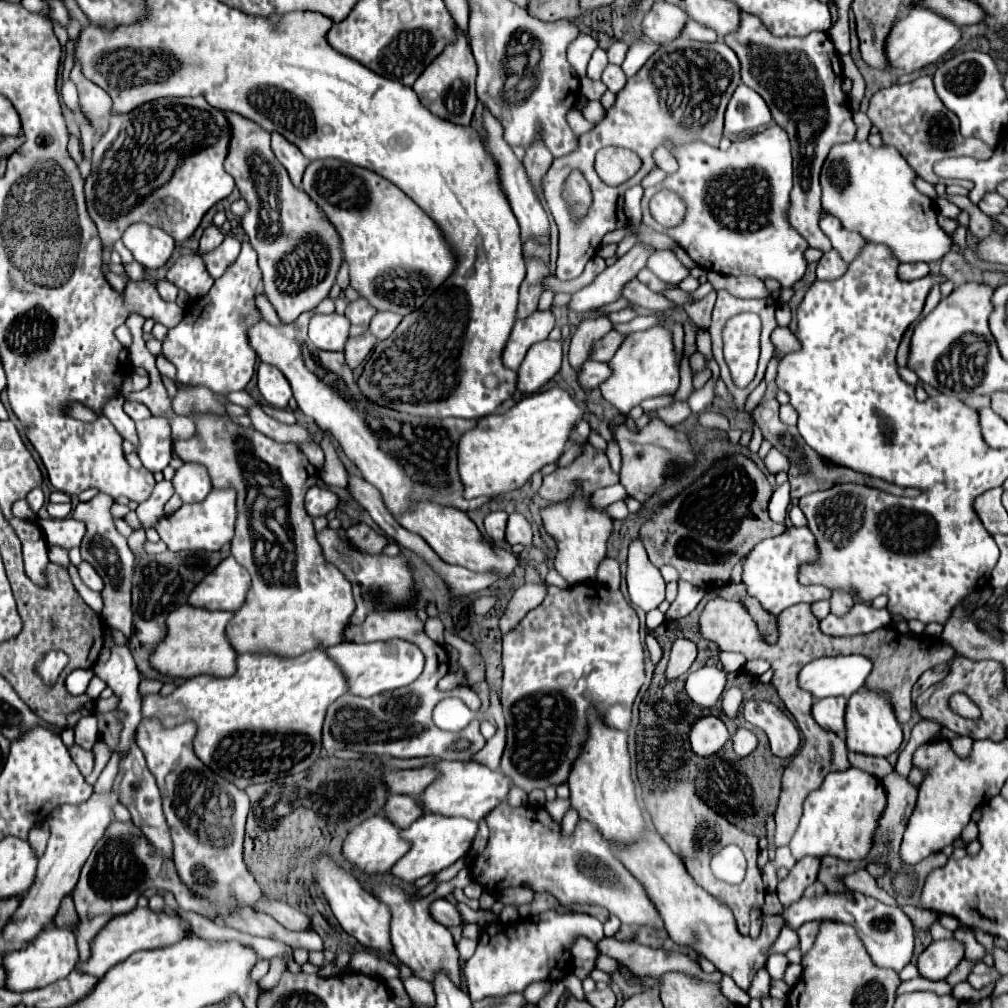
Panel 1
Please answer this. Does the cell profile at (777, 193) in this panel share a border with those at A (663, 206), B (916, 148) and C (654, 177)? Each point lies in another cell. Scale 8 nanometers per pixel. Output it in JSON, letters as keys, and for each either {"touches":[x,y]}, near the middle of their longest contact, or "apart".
{"A":{"touches":[678,196]},"B":"apart","C":{"touches":[658,185]}}

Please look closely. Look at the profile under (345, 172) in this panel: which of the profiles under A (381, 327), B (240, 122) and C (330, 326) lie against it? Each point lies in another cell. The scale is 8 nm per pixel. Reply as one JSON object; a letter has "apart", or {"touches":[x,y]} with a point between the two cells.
{"A":{"touches":[391,311]},"B":{"touches":[327,219]},"C":"apart"}

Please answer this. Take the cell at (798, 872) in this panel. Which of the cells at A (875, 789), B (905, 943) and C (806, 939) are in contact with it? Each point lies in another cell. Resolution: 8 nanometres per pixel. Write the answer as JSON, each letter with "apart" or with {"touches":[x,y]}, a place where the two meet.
{"A":{"touches":[810,856]},"B":{"touches":[789,904]},"C":"apart"}

